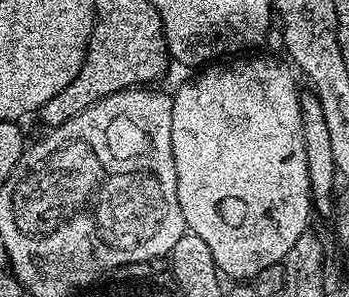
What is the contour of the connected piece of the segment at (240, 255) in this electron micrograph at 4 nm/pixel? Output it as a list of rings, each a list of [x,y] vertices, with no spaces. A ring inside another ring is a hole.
[[[237,56],[224,64],[210,65],[194,73],[197,75],[190,82],[183,83],[177,91],[172,91],[171,94],[173,100],[171,148],[175,152],[179,208],[183,208],[186,227],[195,236],[200,236],[207,243],[207,248],[211,248],[211,256],[215,256],[218,271],[225,276],[230,274],[233,280],[253,280],[256,274],[271,269],[276,262],[277,265],[284,263],[287,252],[291,252],[291,244],[295,244],[295,240],[299,240],[299,236],[310,229],[309,214],[311,215],[313,210],[313,194],[309,190],[309,173],[307,172],[307,148],[303,144],[301,94],[299,89],[297,90],[298,75],[288,61],[285,63],[277,58],[249,57],[253,56]]]

